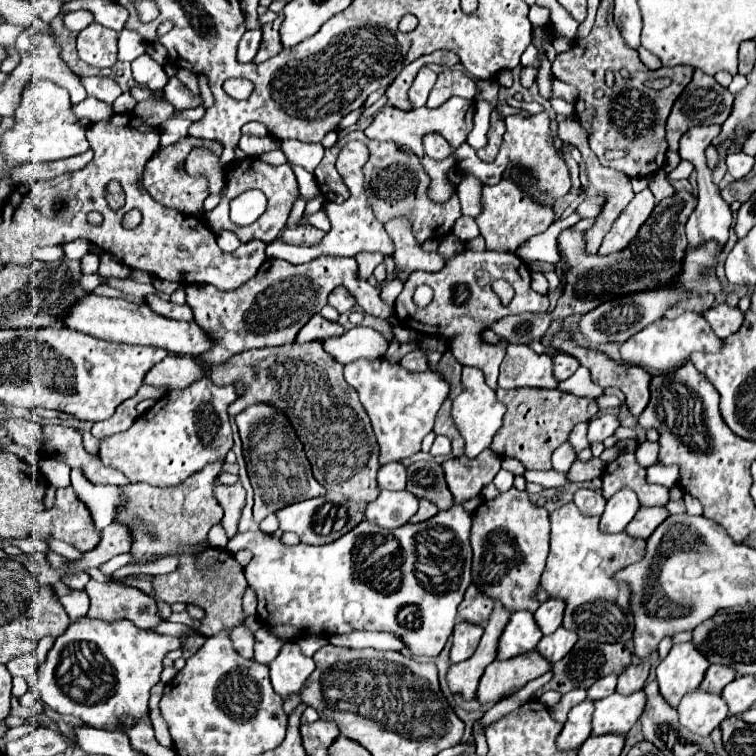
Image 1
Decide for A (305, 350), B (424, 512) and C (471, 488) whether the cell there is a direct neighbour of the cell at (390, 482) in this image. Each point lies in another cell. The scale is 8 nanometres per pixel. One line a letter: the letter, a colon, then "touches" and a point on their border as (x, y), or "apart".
A: touches (376, 479)
B: apart
C: apart

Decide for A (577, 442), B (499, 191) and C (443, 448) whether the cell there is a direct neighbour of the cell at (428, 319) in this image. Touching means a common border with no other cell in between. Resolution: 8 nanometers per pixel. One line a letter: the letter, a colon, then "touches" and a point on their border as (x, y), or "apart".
A: apart
B: touches (501, 251)
C: apart

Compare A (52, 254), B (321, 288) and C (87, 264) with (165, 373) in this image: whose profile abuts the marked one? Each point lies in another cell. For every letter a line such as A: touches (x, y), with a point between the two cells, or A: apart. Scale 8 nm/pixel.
A: apart
B: touches (199, 365)
C: apart

